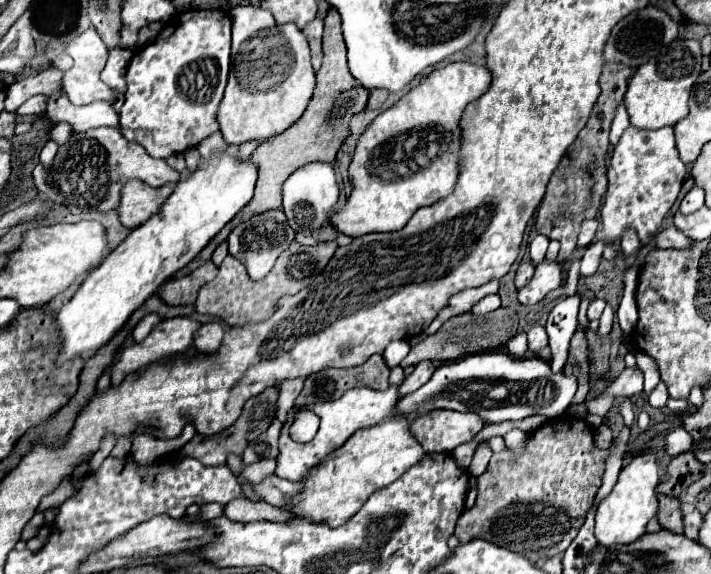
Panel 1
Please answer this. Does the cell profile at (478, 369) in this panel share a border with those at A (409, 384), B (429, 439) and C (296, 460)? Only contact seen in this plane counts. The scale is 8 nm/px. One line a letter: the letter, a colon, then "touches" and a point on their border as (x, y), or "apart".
A: touches (422, 385)
B: touches (453, 410)
C: touches (394, 406)

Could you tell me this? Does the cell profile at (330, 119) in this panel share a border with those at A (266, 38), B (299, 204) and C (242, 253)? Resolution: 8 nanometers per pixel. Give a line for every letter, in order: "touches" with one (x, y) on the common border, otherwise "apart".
A: touches (300, 115)
B: touches (300, 167)
C: touches (259, 214)

